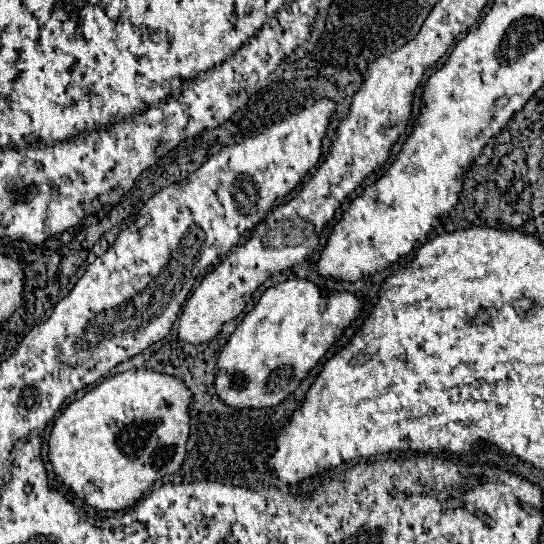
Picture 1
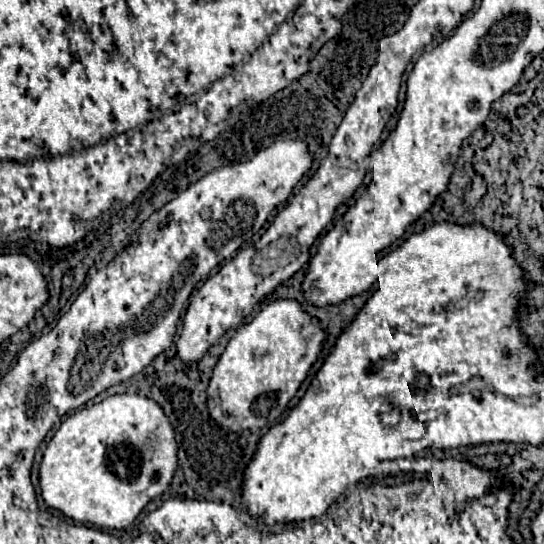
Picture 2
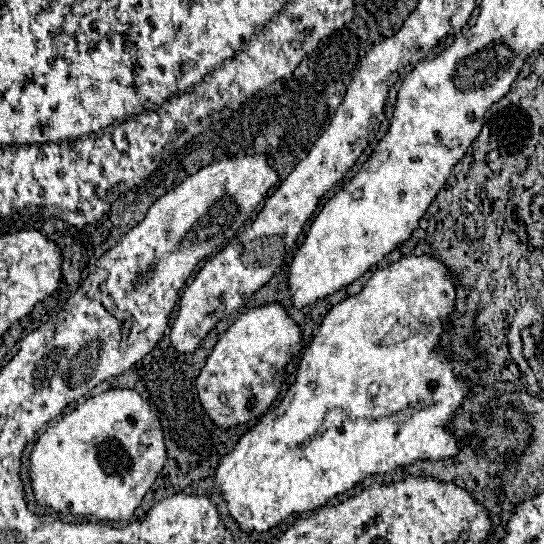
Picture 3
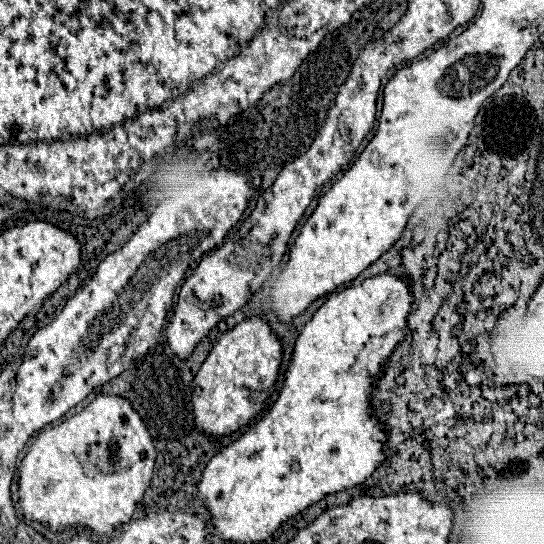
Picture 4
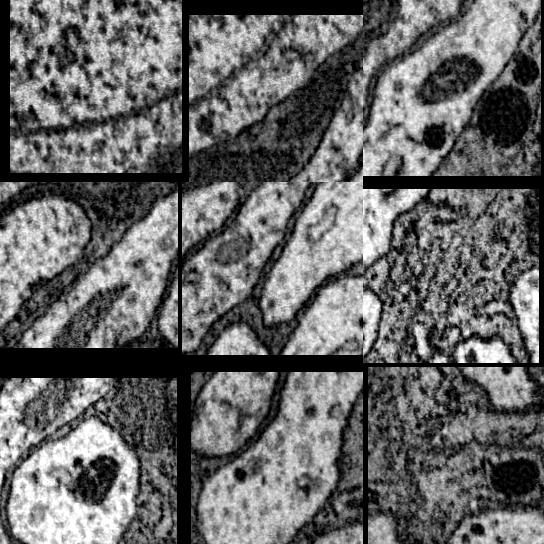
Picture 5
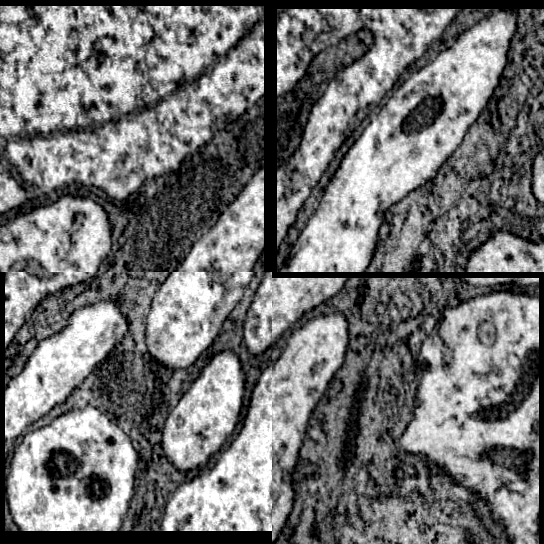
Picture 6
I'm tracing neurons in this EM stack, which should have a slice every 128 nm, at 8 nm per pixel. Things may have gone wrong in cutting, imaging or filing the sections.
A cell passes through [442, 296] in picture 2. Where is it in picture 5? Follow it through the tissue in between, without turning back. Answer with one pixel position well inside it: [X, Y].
[248, 512]

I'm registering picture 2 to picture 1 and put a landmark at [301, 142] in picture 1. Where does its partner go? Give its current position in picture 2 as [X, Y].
[302, 155]

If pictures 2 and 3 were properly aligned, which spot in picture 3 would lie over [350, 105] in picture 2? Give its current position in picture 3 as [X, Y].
[349, 92]

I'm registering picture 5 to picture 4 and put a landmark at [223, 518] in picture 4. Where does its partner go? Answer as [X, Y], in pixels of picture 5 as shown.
[232, 527]

